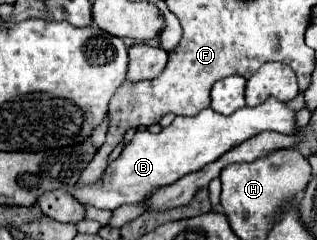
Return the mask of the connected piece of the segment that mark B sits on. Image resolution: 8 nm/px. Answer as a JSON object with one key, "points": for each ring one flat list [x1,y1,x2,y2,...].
{"points":[[268,99,256,107,242,107,232,115,220,115,210,107,200,111,194,117,176,117,168,127,160,133,136,131,132,141,122,149,122,155,106,167,106,173,100,183,88,187,74,187,72,195,80,203,94,205,98,209,114,211,120,205,138,203,156,187,172,185,184,175,196,173,208,163,220,159,226,151,238,147,240,143,256,137,262,131,276,131,284,135,296,133,296,109,280,99]]}

